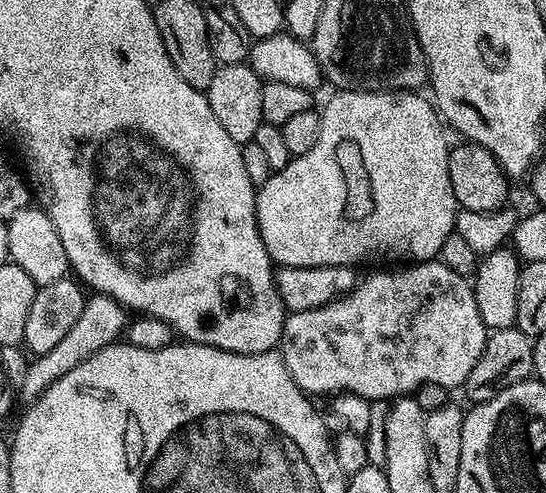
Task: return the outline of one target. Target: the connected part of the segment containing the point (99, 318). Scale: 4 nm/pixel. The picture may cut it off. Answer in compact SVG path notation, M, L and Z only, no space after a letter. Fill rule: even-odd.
M87 295L84 310L80 310L80 318L76 318L72 330L68 330L68 334L64 334L60 343L53 350L48 350L48 354L40 354L31 359L31 364L27 366L26 373L22 376L22 385L20 383L17 385L17 399L21 403L23 400L23 405L26 406L39 400L44 394L44 390L48 390L48 386L52 386L52 382L56 382L64 374L68 374L68 370L80 366L80 362L92 358L92 354L115 343L125 333L127 323L128 312L120 302L116 302L111 296Z

